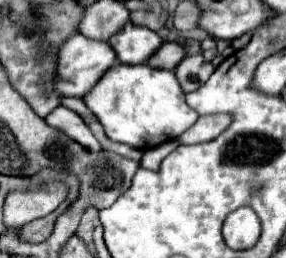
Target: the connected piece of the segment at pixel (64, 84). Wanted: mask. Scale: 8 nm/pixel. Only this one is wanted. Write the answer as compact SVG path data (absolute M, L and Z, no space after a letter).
M74 34L72 38L68 38L68 42L60 48L60 54L58 54L56 90L62 96L82 98L86 96L86 92L90 92L90 88L94 88L94 84L104 76L104 72L112 68L114 64L118 64L118 58L114 56L114 48L110 48L108 42L100 42L100 40L86 38L82 34Z

